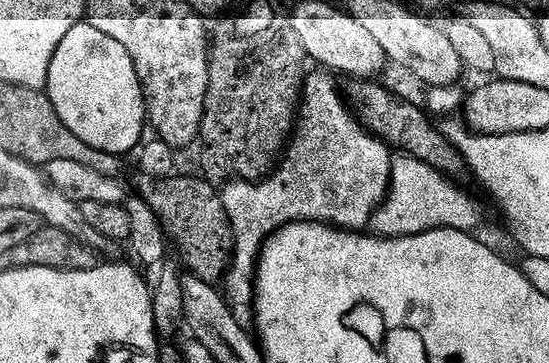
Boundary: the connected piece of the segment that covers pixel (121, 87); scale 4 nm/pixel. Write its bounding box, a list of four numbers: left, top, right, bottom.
[45,21,149,157]

